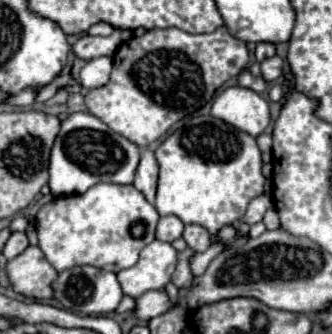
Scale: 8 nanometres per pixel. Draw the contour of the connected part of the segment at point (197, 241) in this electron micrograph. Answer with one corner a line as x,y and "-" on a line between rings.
198,224
186,226
182,238
186,240
188,248
192,248
194,252
204,252
204,250
210,248
210,244
212,244
212,240
210,240
210,232
208,232
204,226
198,226

